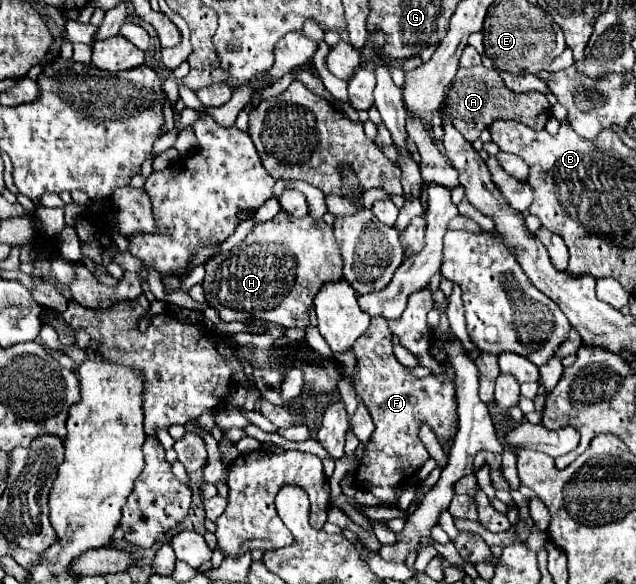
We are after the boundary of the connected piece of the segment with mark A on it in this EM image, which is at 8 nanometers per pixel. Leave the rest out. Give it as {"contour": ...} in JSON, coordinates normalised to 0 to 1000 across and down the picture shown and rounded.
{"contour":[[[748,111],[736,118],[720,118],[714,139],[701,152],[701,166],[695,173],[695,193],[701,193],[711,207],[711,214],[730,231],[733,241],[748,241],[755,235],[755,224],[770,214],[777,204],[805,204],[830,214],[840,224],[852,224],[858,207],[868,200],[868,183],[858,170],[858,163],[846,156],[830,159],[808,159],[802,156],[783,122],[774,111]]]}

